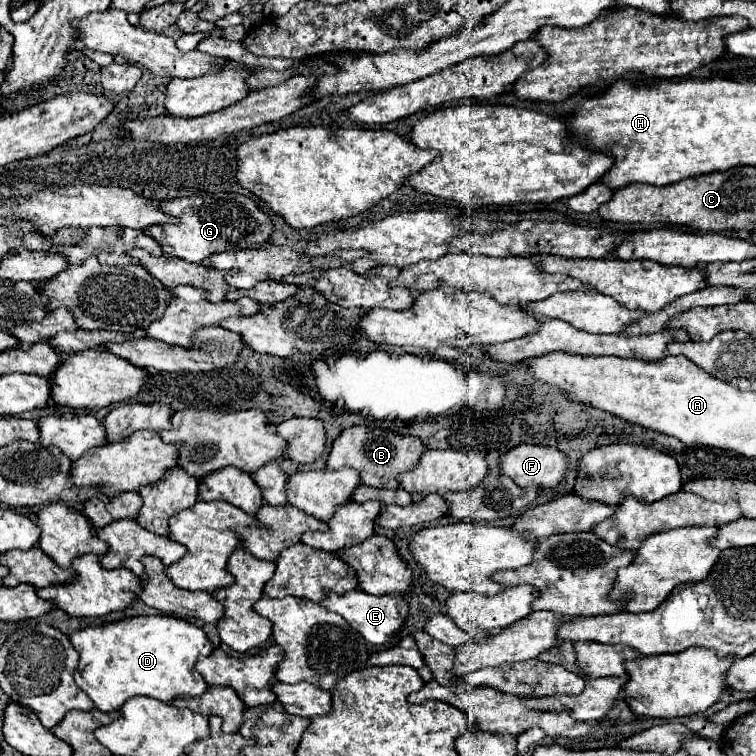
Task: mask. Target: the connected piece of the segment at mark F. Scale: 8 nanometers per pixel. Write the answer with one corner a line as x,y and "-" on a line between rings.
519,444
499,458
499,470
521,488
555,488
569,468
567,456
557,448

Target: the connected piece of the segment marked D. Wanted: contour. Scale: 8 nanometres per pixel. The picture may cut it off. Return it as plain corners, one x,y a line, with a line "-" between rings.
131,616
71,632
69,640
79,652
75,684
89,694
97,710
119,710
121,704
133,696
173,702
177,696
199,696
207,690
203,676
195,670
195,660
209,656
213,644
201,628
181,618

